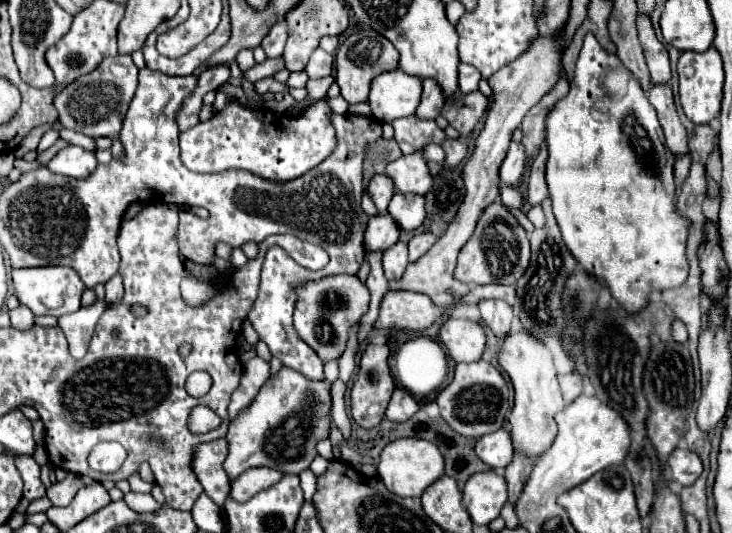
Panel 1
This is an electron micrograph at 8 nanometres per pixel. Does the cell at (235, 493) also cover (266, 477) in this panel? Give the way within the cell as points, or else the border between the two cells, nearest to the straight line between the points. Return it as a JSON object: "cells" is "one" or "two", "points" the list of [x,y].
{"cells":"one","points":[[249,482]]}

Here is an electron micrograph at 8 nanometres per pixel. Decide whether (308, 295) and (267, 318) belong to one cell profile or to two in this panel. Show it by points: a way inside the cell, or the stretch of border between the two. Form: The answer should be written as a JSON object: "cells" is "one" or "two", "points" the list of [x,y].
{"cells":"two","points":[[294,309],[294,328],[303,338],[303,341],[310,345],[321,358],[321,361],[324,362]]}

